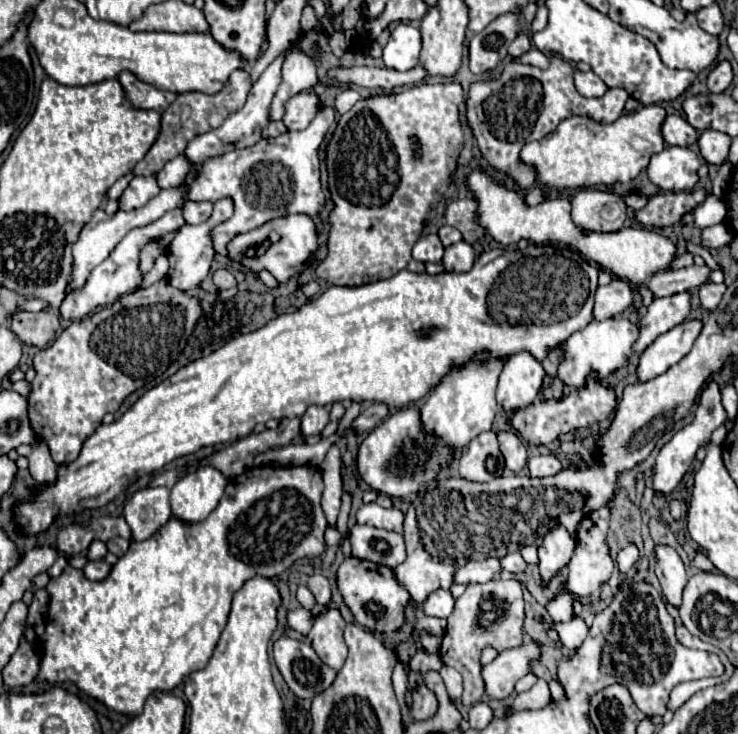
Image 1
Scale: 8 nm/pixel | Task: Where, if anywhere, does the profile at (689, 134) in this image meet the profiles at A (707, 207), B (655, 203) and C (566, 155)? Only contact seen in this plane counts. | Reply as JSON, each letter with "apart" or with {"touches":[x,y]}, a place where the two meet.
{"A":"apart","B":"apart","C":{"touches":[661,133]}}

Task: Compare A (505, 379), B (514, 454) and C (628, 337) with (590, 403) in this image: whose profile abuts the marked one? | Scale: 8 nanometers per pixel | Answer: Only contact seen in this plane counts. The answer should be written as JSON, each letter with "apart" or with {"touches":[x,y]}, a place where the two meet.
{"A":{"touches":[522,408]},"B":{"touches":[519,436]},"C":{"touches":[590,378]}}

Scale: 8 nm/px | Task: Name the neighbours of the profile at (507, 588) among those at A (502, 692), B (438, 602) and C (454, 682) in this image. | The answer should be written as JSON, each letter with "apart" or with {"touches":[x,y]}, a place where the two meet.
{"A":{"touches":[482,681]},"B":{"touches":[452,610]},"C":{"touches":[459,674]}}

